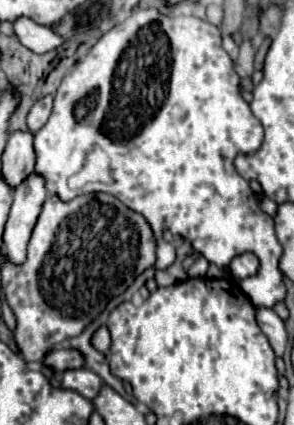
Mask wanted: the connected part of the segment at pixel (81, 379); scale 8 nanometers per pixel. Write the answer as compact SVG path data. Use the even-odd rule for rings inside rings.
M77 368L77 370L65 370L61 378L61 386L79 392L83 398L93 400L99 394L103 380L91 372L89 368Z

